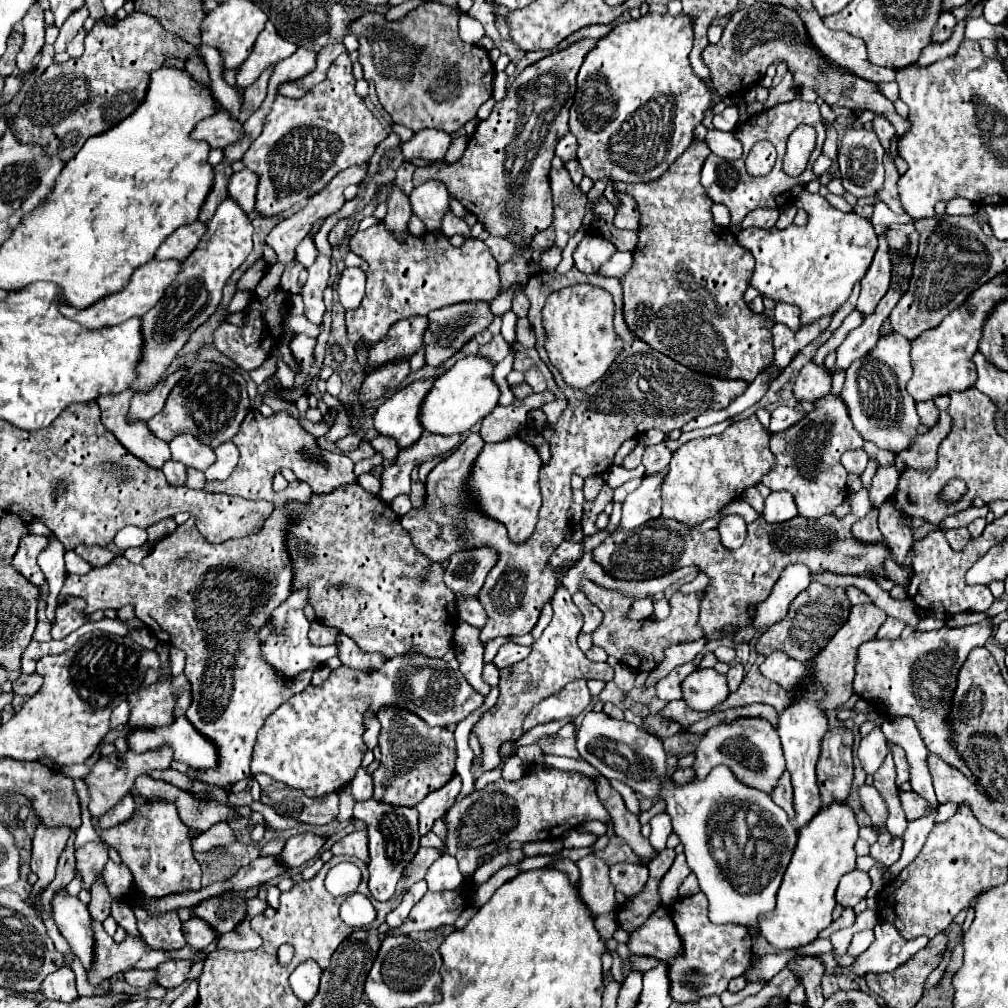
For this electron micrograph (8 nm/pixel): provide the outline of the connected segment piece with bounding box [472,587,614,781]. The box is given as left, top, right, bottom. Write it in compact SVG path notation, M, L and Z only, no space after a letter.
M560 587L554 593L552 599L554 617L550 625L544 629L542 637L534 641L532 653L512 665L504 667L500 671L500 697L492 709L482 713L478 723L472 727L472 733L478 737L480 745L484 747L484 759L487 762L473 762L472 775L476 781L484 772L496 769L500 765L498 749L508 739L518 739L522 735L522 719L528 715L532 707L536 707L542 699L554 695L564 685L568 685L574 679L602 679L610 681L614 677L614 671L608 663L594 663L590 661L584 651L578 647L578 633L582 629L582 615L578 607L572 603L572 597L566 587Z

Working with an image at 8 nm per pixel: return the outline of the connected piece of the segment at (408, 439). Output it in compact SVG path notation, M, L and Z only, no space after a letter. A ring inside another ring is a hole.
M436 377L418 379L386 399L374 415L374 427L378 433L394 437L400 449L412 445L424 431L420 409L434 381Z

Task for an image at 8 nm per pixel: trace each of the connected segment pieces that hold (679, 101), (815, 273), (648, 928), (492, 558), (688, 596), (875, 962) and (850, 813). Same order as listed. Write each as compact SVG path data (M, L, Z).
M684 11L680 15L656 15L656 13L648 13L640 19L630 19L624 21L620 25L616 25L606 37L602 37L596 47L584 57L584 63L580 67L578 73L578 83L576 83L576 95L574 95L574 103L570 107L570 133L576 135L578 139L578 161L584 169L584 175L590 177L592 181L600 181L604 177L608 177L610 181L624 181L624 183L648 183L648 181L656 181L660 179L668 167L690 147L690 143L694 141L694 129L702 123L704 113L708 109L712 109L714 105L714 91L694 75L690 63L688 63L688 53L692 51L692 41L694 41L694 29L692 29L692 17L686 15Z
M802 189L796 207L806 209L810 215L804 227L742 229L738 233L738 243L750 249L756 259L754 277L750 277L748 283L758 289L762 297L800 307L802 325L808 325L820 317L834 315L850 297L852 287L864 277L872 263L878 235L870 219L830 207L820 193Z
M662 907L660 911L656 911L656 915L652 915L652 919L644 923L644 927L636 929L630 935L628 947L634 955L642 955L642 957L646 955L660 961L670 961L680 957L684 951L684 945L670 917L668 907Z
M490 547L456 553L448 561L444 583L448 585L448 589L454 591L456 601L476 597L494 563L496 563L496 551Z
M582 581L582 591L604 613L602 625L594 633L594 645L604 647L608 655L616 657L620 663L634 667L638 671L654 669L664 659L666 647L676 645L676 643L688 643L688 641L692 641L692 635L704 635L702 629L698 627L698 611L700 611L700 601L704 599L704 591L696 591L696 593L676 591L670 599L670 609L672 609L670 617L664 621L654 621L654 619L628 621L624 617L632 605L632 599L628 599L620 593L606 591L590 581Z
M880 923L874 927L876 939L874 943L858 957L858 961L850 967L840 967L834 975L846 975L854 971L856 975L862 973L890 973L902 963L906 963L918 949L928 943L928 937L916 937L912 941L902 939L900 933L890 923Z
M834 801L822 807L808 825L798 829L798 843L794 847L792 861L784 873L776 909L770 915L760 917L760 933L776 949L802 947L818 937L818 931L832 923L832 909L836 907L836 889L844 873L856 867L854 843L858 841L856 813L850 805Z

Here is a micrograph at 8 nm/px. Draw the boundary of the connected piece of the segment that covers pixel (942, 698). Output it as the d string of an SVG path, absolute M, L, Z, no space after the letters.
M986 617L978 625L966 625L958 629L944 627L940 631L928 633L914 631L910 637L894 641L872 639L860 647L860 663L856 663L854 693L866 701L872 701L886 717L910 715L916 721L928 751L938 753L946 763L964 771L964 775L968 775L972 781L976 781L976 777L968 771L960 753L954 751L948 743L950 731L944 721L952 691L956 689L960 667L964 665L972 647L980 647L992 637L992 629L992 617Z

